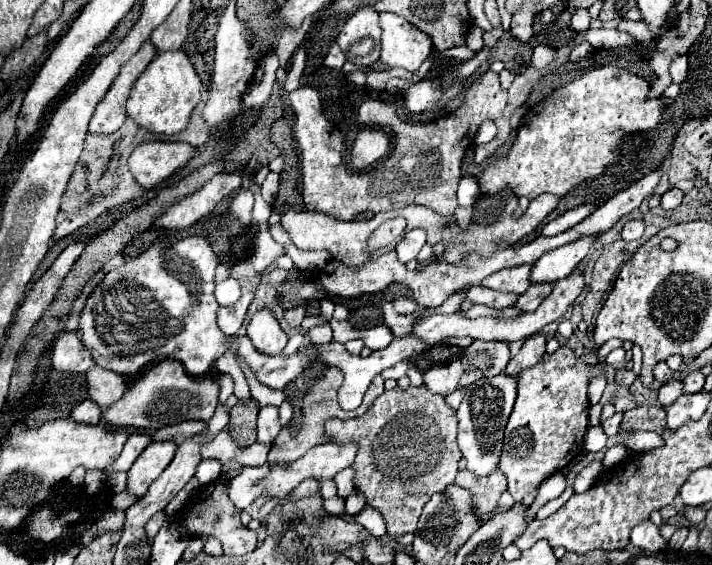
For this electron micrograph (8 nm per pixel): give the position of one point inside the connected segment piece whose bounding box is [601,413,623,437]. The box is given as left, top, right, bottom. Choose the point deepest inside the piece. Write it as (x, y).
(611, 426)

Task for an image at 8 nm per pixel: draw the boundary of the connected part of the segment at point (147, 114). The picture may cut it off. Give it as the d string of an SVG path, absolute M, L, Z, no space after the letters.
M163 51L157 53L143 75L137 79L127 99L127 115L151 133L175 135L181 133L191 119L193 109L201 101L201 79L195 73L185 51Z

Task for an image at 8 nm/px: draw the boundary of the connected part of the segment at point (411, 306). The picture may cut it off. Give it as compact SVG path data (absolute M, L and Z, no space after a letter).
M399 297L399 299L393 301L393 305L395 305L395 311L397 311L397 313L403 313L403 315L415 313L415 311L419 309L417 303L415 303L413 299L409 299L409 297Z

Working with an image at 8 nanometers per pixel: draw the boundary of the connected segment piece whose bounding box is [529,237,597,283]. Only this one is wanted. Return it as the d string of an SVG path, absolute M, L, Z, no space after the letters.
M585 237L577 239L573 243L567 243L553 253L545 253L541 259L537 259L531 267L529 281L531 283L555 283L559 279L565 279L573 269L585 259L589 249L593 247L597 237Z

